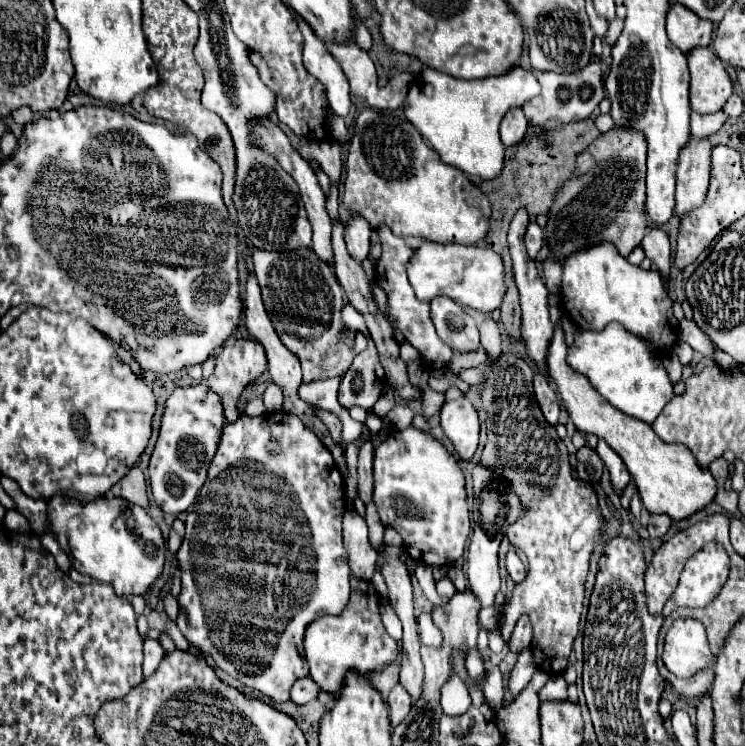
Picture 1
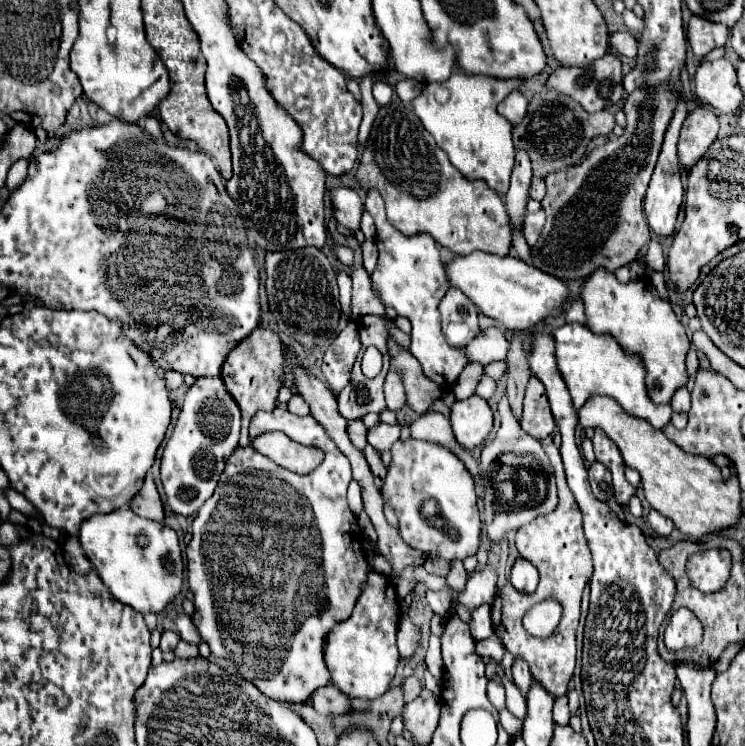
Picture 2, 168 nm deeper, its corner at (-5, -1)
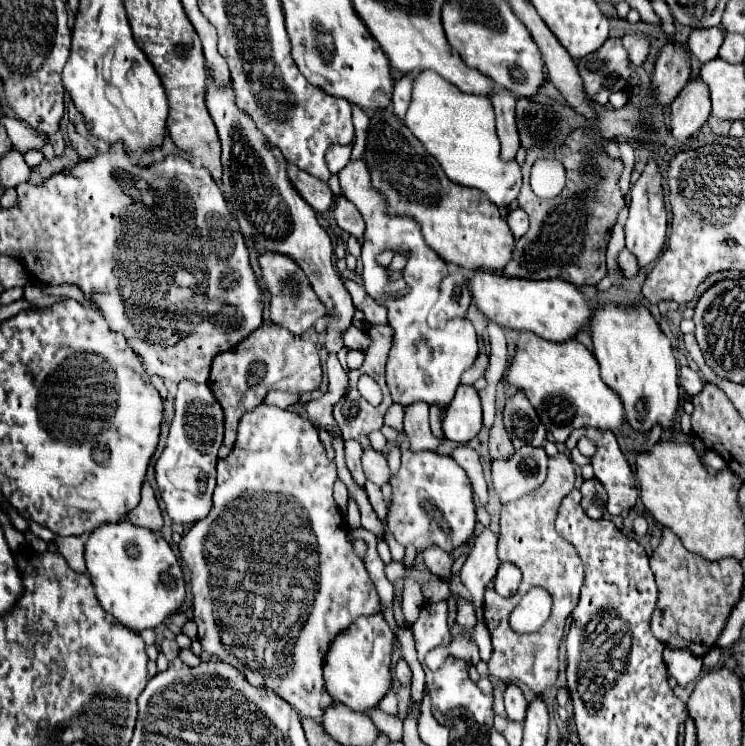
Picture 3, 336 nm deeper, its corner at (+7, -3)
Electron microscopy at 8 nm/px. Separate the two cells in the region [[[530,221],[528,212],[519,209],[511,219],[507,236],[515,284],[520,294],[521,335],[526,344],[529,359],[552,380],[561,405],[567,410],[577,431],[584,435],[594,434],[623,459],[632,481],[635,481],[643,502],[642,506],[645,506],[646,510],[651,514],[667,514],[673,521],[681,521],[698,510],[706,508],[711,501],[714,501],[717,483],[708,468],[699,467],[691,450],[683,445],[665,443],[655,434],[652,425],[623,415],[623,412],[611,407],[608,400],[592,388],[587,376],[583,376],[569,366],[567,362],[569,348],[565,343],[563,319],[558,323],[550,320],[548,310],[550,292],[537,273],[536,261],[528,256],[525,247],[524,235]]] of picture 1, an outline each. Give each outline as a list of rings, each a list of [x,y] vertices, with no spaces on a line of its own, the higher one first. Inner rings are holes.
[[[519,209],[511,219],[508,230],[507,243],[510,250],[510,255],[513,263],[513,272],[515,284],[520,294],[520,307],[522,313],[522,331],[521,335],[526,344],[526,351],[529,359],[536,364],[540,371],[546,373],[546,353],[549,347],[549,341],[554,332],[554,323],[550,320],[550,313],[548,310],[548,294],[546,285],[542,278],[537,273],[536,261],[528,256],[525,247],[524,235],[526,234],[528,224],[530,224],[530,217],[527,211]]]
[[[560,319],[554,323],[554,332],[547,348],[546,374],[556,387],[561,405],[567,410],[577,431],[584,435],[594,434],[623,459],[632,481],[635,481],[642,506],[651,514],[667,514],[673,521],[681,521],[714,501],[717,483],[708,468],[699,467],[691,450],[683,445],[665,443],[655,434],[652,425],[623,415],[623,412],[611,407],[608,400],[592,388],[587,376],[569,366],[568,351],[563,319]]]

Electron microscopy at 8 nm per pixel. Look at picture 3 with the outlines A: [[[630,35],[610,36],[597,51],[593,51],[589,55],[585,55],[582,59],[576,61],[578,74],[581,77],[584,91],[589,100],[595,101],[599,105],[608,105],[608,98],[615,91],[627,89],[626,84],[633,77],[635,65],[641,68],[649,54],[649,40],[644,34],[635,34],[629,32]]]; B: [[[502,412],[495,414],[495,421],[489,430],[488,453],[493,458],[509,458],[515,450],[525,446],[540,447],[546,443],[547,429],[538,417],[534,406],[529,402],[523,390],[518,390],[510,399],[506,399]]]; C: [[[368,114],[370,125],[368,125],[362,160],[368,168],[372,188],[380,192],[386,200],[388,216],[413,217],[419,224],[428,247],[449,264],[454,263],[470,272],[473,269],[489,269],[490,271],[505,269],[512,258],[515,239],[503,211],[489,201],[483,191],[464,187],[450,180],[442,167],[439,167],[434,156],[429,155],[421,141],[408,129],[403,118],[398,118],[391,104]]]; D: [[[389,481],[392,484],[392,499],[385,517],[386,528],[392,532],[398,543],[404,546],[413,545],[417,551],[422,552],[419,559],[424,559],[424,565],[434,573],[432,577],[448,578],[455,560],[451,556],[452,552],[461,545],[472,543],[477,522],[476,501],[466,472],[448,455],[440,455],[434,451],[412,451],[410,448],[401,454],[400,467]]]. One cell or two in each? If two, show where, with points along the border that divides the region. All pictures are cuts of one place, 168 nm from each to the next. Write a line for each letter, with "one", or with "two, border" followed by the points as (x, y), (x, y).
A: two, border (620, 36), (620, 44), (627, 53), (628, 63), (632, 67)
B: two, border (502, 411), (502, 418), (508, 438), (515, 449)
C: one
D: two, border (420, 551), (430, 546), (436, 546), (450, 554)

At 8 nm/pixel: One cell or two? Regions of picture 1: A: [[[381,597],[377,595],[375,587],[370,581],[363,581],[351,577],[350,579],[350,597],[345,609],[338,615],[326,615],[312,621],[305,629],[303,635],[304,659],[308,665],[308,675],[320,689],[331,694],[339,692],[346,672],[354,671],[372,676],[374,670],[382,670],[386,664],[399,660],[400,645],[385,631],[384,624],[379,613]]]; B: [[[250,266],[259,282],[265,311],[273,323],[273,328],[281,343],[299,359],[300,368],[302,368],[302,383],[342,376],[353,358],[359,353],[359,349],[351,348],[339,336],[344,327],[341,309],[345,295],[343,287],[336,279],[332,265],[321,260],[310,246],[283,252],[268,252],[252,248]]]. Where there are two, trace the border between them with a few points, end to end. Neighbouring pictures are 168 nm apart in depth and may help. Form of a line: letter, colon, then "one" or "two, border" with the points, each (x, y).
A: one
B: one

